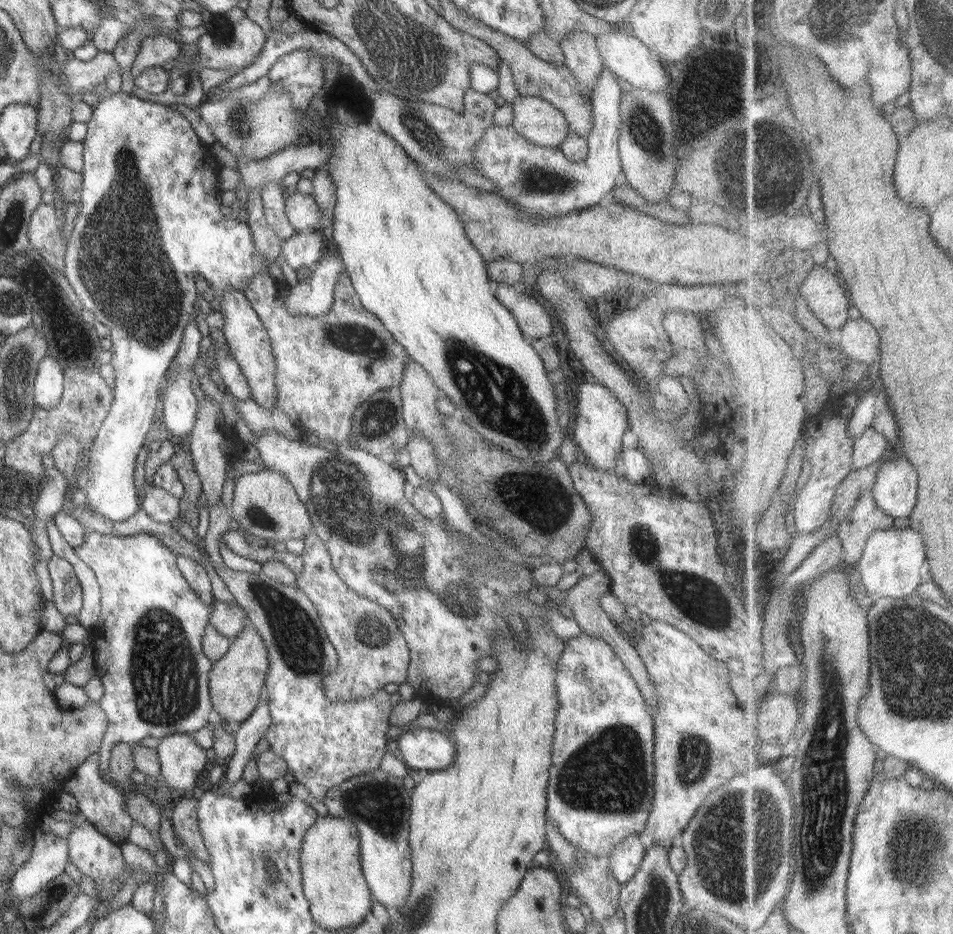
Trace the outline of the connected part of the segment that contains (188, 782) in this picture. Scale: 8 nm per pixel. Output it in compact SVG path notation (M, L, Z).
M174 733L159 739L155 748L161 764L161 773L164 775L163 785L164 792L177 790L185 794L190 794L195 786L198 774L206 768L206 749L198 745L194 735L191 733Z

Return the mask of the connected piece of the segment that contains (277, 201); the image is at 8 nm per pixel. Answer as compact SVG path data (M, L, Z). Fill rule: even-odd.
M265 182L261 191L263 209L269 228L281 241L288 240L296 234L296 228L290 224L285 213L286 189L281 182Z

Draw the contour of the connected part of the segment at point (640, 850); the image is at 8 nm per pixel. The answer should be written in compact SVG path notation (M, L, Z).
M631 834L615 846L608 861L615 880L624 885L634 878L641 865L646 848L640 843L640 834Z

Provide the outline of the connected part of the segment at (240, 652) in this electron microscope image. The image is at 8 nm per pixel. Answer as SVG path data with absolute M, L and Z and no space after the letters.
M247 625L237 634L229 649L216 661L209 674L209 691L212 708L221 716L222 720L230 722L244 722L256 706L262 702L263 686L269 669L269 654L260 633Z

